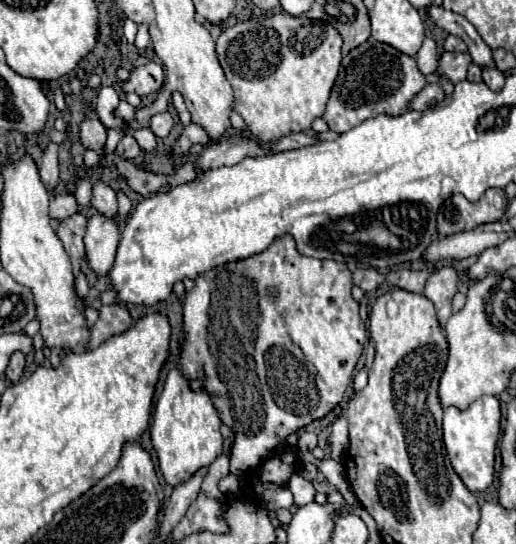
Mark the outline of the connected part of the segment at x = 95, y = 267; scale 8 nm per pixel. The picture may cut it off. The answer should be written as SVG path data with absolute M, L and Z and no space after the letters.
M100 213L90 217L84 235L84 247L86 247L88 267L98 277L104 277L112 269L118 241L120 241L120 231L116 227L116 221L110 221Z

